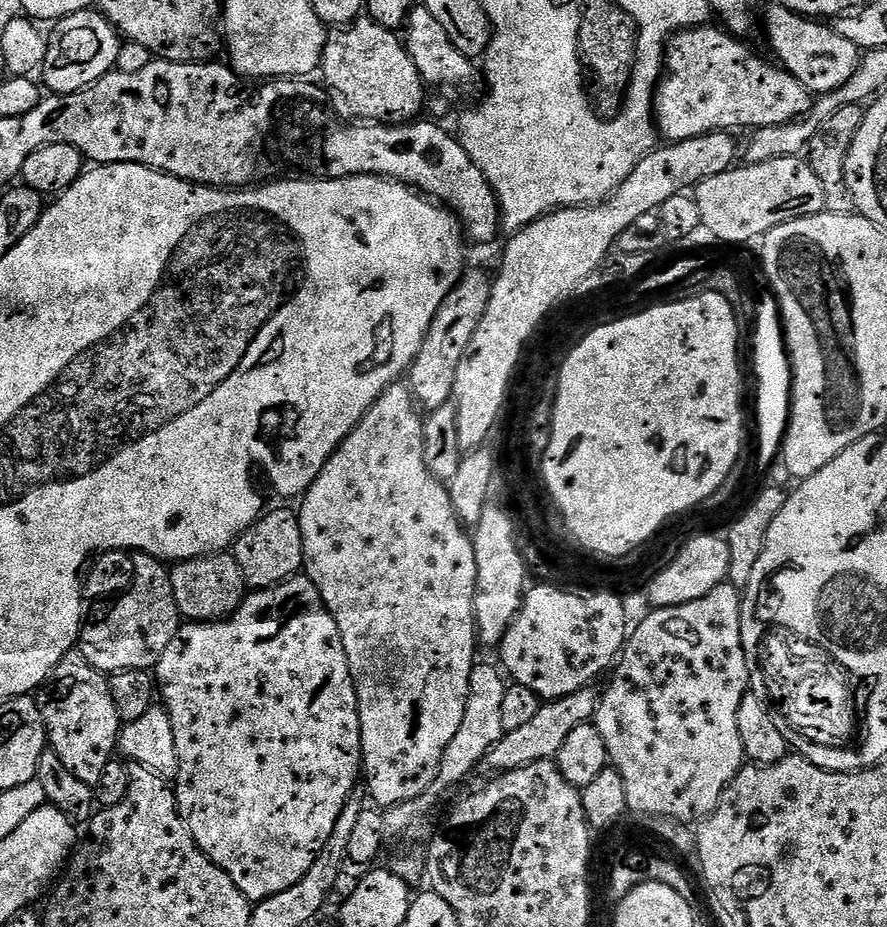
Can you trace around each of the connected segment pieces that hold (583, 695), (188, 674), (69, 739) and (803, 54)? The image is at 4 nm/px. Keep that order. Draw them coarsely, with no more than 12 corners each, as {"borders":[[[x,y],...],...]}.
{"borders":[[[589,686],[545,703],[488,752],[499,774],[555,758],[595,717]],[[297,574],[154,675],[176,804],[250,902],[362,776],[338,622]],[[76,650],[42,700],[51,751],[99,785],[122,727],[111,683]],[[772,2],[776,57],[813,94],[854,78],[862,49]]]}

